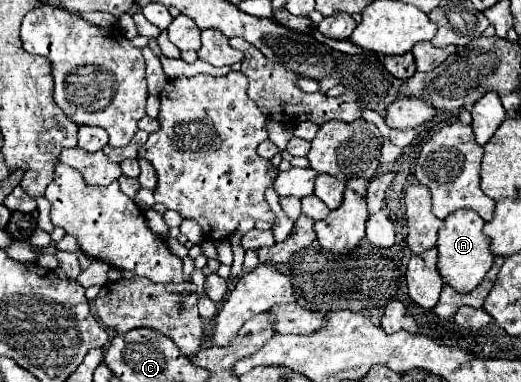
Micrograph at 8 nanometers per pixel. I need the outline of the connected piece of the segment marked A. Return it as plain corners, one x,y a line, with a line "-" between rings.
462,209
462,211
454,211
454,215
448,215
444,223
446,227
438,231
438,243
436,243
438,271
444,283
448,283
454,291
468,293
486,277
490,267
494,265
494,257
490,255
490,239
486,239
486,235
482,233
484,221
478,213
470,209

